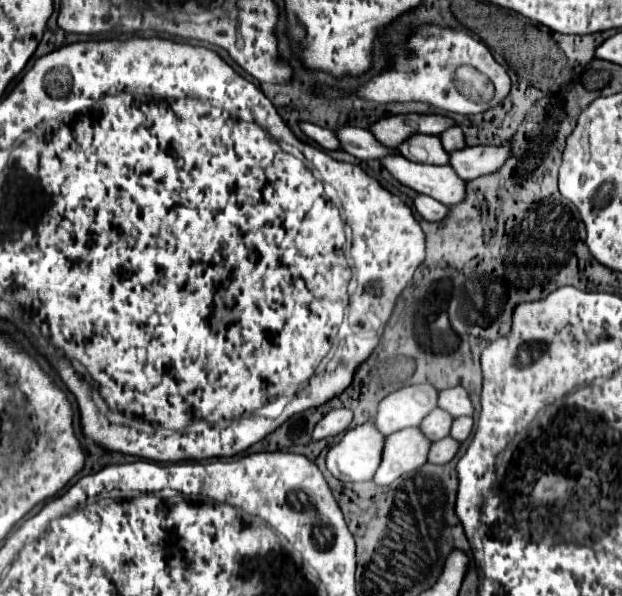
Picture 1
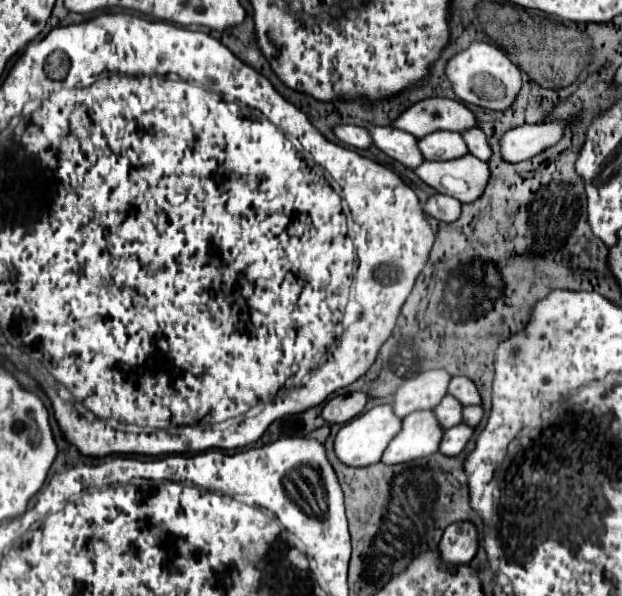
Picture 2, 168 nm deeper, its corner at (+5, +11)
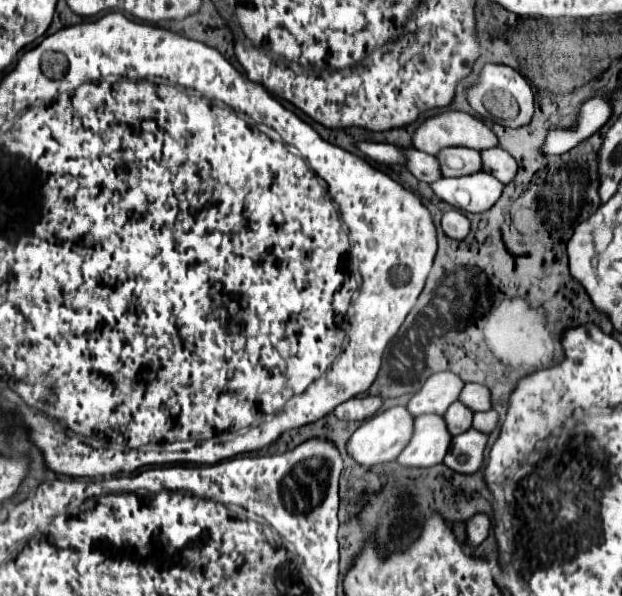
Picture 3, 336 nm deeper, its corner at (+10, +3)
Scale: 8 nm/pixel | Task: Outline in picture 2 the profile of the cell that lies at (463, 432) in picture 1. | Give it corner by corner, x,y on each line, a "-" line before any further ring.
464,406
462,410
462,422
466,422
468,426
476,426
482,420
482,408
480,406

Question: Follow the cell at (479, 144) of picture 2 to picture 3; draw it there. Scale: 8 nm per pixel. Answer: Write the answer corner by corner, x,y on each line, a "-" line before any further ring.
503,148
483,150
481,156
483,156
483,170
493,174
503,184
509,184
513,180
513,176
517,174
515,158
509,152
505,152

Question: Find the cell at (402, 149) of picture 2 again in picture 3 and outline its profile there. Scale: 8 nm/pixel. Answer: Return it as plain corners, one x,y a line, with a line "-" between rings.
405,148
405,160
407,170
421,182
433,182
441,178
441,168
437,168
437,158
425,152
419,152
415,148

